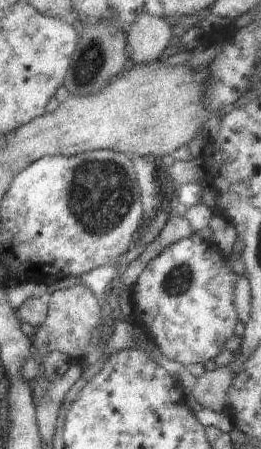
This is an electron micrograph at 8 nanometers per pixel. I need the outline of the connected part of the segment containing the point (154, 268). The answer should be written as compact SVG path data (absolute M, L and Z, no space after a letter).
M194 232L166 247L149 261L130 289L133 304L131 322L143 330L147 339L153 341L171 361L177 361L184 366L196 363L204 366L207 361L217 357L221 349L225 348L227 340L234 335L239 319L233 305L233 295L239 276L227 260L213 240L207 241Z

